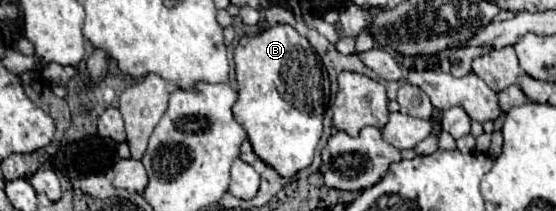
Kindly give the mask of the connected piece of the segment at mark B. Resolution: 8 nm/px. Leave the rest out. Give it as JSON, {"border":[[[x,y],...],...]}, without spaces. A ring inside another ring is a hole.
{"border":[[[286,23],[244,35],[234,51],[238,99],[234,117],[246,129],[254,153],[282,177],[294,177],[312,163],[322,135],[322,117],[330,81],[322,59],[306,37]]]}

